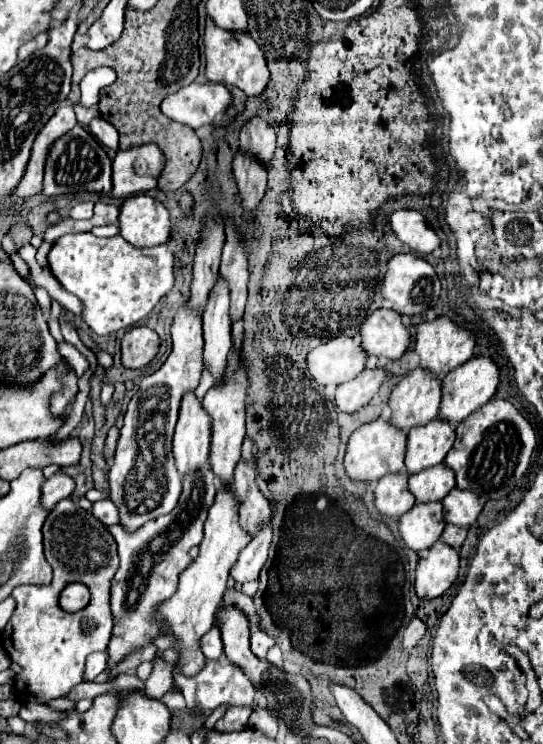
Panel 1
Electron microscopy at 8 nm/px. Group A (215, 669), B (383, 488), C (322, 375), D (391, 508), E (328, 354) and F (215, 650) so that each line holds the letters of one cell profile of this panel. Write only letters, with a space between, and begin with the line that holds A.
A
B D
C E
F

